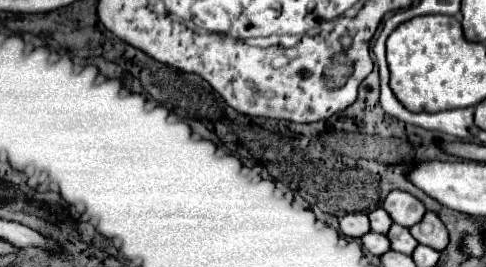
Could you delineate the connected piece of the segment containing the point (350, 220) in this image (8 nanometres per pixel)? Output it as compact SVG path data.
M348 213L340 219L340 233L346 237L362 237L364 233L370 231L368 215L364 213Z

